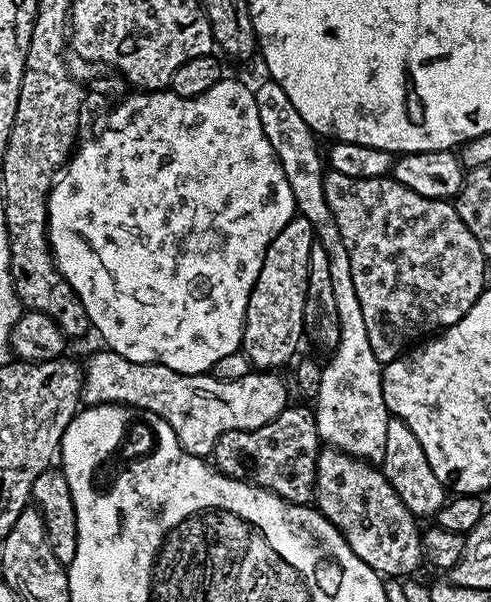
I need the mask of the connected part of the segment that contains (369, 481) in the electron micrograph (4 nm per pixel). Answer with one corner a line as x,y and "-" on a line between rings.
334,447
320,448
313,505
337,527
341,540
349,543
353,555
361,563
369,563
384,578
407,579
410,573
418,571
419,564
424,564
423,535
420,526
415,526
415,514
401,503
382,468
372,462

